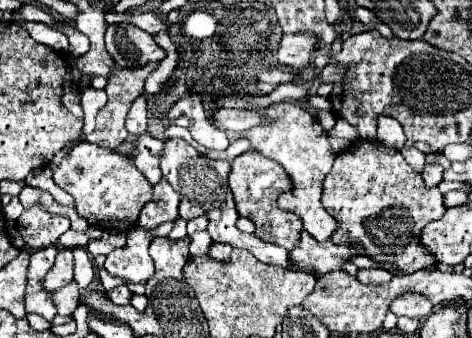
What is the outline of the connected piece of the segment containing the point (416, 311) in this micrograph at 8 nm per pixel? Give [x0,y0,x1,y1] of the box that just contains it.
[390,292,433,318]

